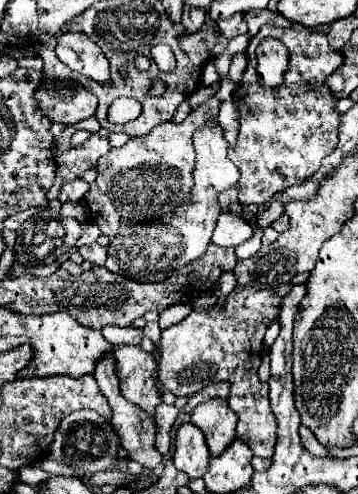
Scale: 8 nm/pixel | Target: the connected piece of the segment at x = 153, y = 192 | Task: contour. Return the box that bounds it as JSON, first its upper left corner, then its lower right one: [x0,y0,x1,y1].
[85,98,219,236]

